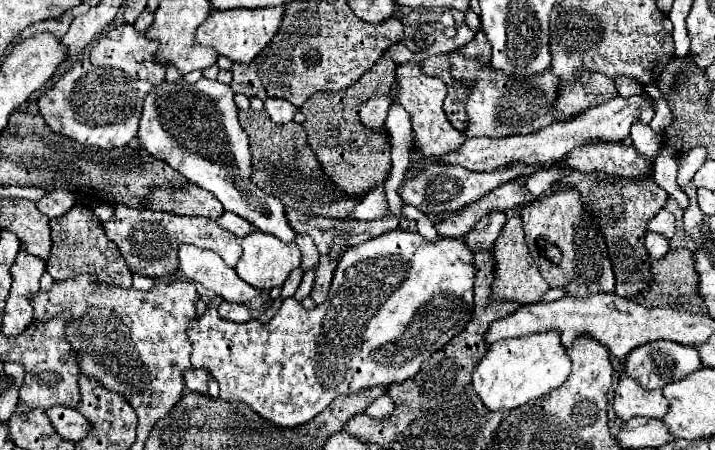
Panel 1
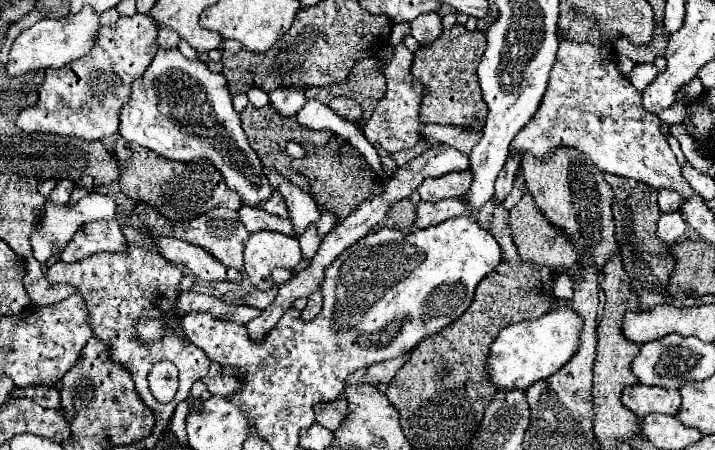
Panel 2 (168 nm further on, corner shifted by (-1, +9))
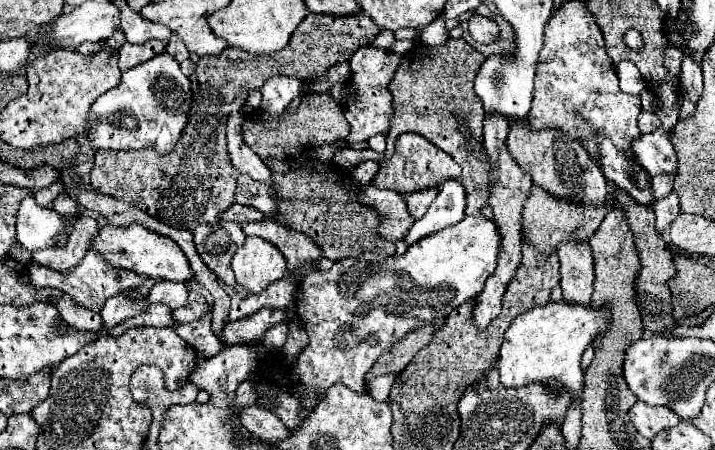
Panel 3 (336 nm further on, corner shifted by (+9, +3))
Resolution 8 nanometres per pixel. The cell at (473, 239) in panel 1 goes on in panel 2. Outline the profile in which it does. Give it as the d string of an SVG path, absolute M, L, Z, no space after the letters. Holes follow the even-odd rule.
M510 152L508 154L508 162L504 164L504 168L500 170L498 180L496 180L496 192L494 192L494 196L498 200L504 200L510 194L510 190L514 186L514 178L516 178L518 168L520 168L520 154L512 154Z

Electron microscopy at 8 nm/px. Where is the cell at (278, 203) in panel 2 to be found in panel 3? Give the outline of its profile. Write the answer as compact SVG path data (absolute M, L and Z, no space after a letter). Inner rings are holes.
M232 204L224 214L220 214L222 220L236 220L236 222L256 222L266 218L260 210L252 208L252 206L242 206L242 204Z

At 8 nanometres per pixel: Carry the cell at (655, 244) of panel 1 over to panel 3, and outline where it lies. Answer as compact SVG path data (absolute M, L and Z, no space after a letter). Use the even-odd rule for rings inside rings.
M672 192L666 200L656 200L654 202L654 214L656 214L656 230L662 234L666 228L672 226L672 222L680 214L678 196Z

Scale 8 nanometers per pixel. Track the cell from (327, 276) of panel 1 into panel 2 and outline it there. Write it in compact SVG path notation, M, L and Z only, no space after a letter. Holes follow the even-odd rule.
M318 290L318 292L314 292L312 296L308 296L308 306L300 312L302 322L310 322L310 320L320 312L320 308L322 308L322 294L320 294L320 290Z

